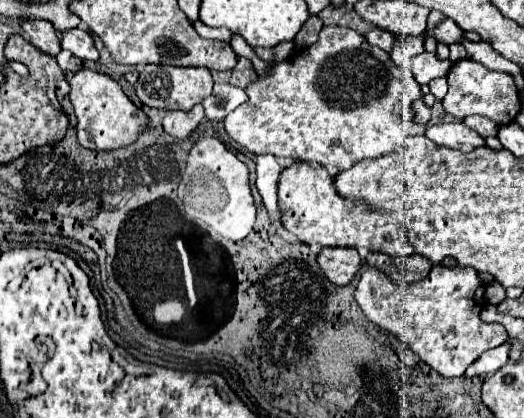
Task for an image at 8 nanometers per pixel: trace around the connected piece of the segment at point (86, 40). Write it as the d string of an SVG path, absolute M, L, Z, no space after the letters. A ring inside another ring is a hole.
M73 28L73 30L63 32L61 34L61 48L69 50L73 56L77 56L81 60L93 60L93 62L99 60L99 52L93 44L91 34L87 34L81 28Z

